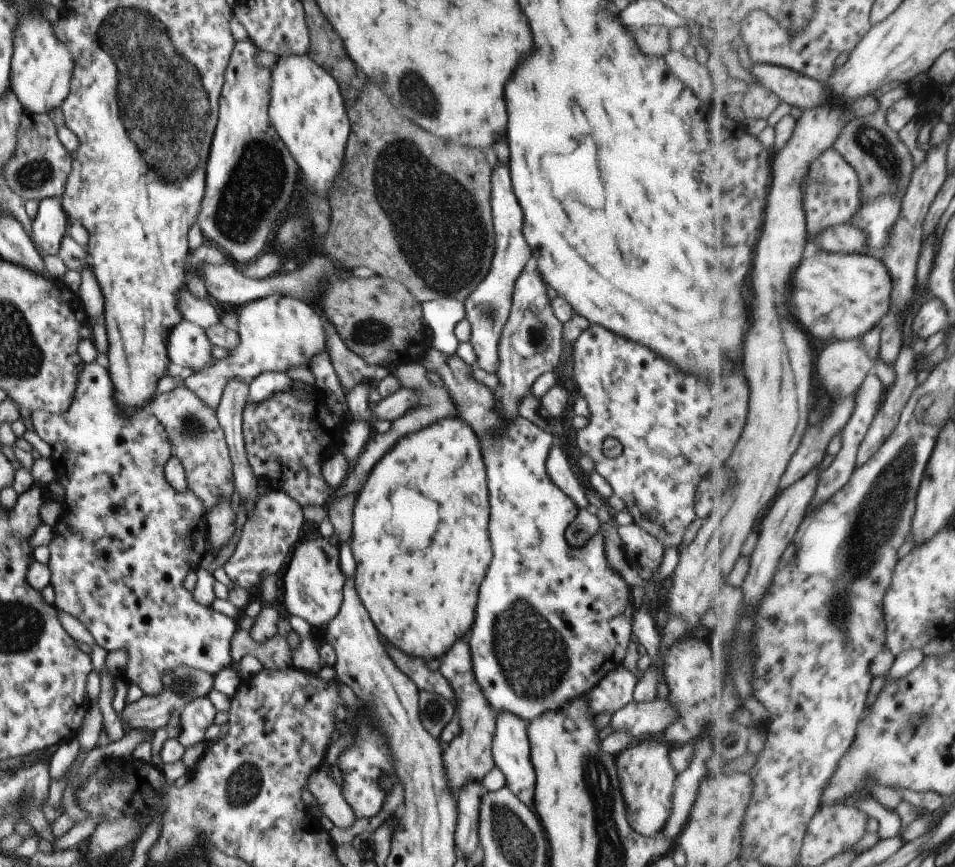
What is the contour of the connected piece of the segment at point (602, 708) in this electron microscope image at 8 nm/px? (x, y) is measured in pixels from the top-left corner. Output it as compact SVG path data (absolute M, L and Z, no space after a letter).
M620 666L612 670L587 694L589 712L592 716L614 713L633 701L637 679L634 673Z

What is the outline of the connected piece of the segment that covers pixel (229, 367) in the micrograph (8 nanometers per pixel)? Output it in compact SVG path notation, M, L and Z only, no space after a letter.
M267 297L242 305L242 310L237 315L238 345L230 350L226 358L214 360L203 371L194 371L194 374L183 382L207 408L216 411L219 402L223 398L228 382L239 381L250 385L251 381L265 371L286 373L291 368L309 366L309 363L317 356L327 351L327 335L323 318L314 310L311 304L306 304L292 297Z

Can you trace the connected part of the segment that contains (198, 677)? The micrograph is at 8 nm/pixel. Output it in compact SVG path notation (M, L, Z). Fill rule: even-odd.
M181 667L162 677L164 691L160 695L144 695L137 702L131 702L125 706L123 719L132 729L149 729L156 731L168 725L171 713L177 711L180 713L192 700L201 697L207 697L213 688L215 678L206 672L194 669L193 667Z

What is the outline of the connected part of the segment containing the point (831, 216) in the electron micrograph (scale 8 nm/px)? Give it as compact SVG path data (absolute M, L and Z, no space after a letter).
M836 149L827 151L812 164L808 183L805 184L806 212L808 212L809 233L820 235L831 227L853 222L862 204L862 182L858 170Z

